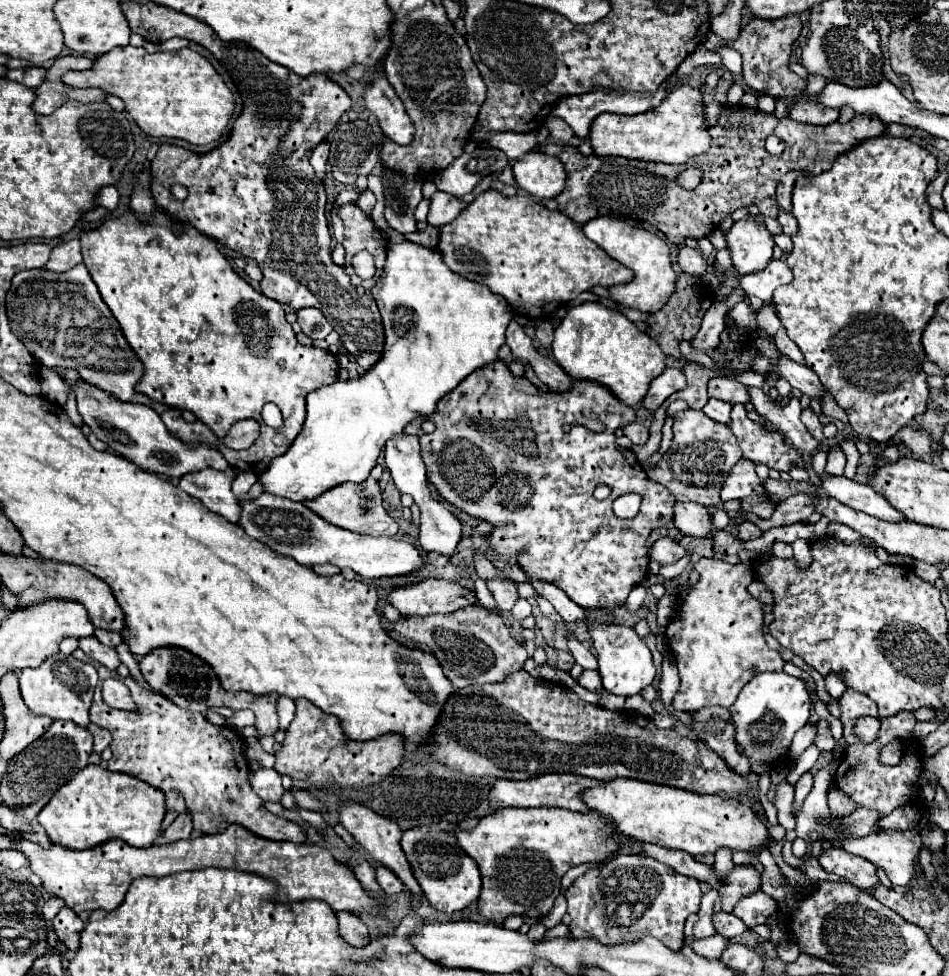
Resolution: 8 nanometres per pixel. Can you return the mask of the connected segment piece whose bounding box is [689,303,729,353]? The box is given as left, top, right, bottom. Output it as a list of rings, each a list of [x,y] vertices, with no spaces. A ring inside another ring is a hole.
[[[713,303],[713,305],[707,309],[707,313],[705,313],[705,317],[703,317],[703,321],[701,321],[699,333],[689,341],[695,351],[711,353],[713,349],[717,349],[717,345],[719,345],[719,341],[721,341],[721,339],[719,339],[719,337],[721,337],[721,331],[725,329],[725,319],[723,319],[723,315],[725,315],[727,309],[729,309],[729,307],[725,307],[723,303]]]

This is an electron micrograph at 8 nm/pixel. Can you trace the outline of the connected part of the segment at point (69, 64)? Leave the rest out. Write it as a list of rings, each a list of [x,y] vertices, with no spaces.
[[[67,55],[57,57],[55,63],[47,69],[47,77],[41,87],[35,89],[37,97],[33,101],[33,109],[41,115],[51,115],[57,107],[61,107],[65,101],[75,99],[81,103],[93,103],[93,101],[105,101],[107,93],[101,89],[75,89],[61,81],[63,73],[69,69],[85,71],[93,67],[93,59],[83,55]]]

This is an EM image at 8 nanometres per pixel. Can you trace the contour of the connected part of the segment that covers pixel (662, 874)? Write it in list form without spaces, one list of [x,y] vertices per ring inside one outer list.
[[[617,855],[601,869],[577,877],[565,891],[573,937],[595,935],[601,943],[619,943],[651,935],[673,949],[683,947],[685,919],[699,911],[701,895],[697,879],[681,875],[645,855]]]

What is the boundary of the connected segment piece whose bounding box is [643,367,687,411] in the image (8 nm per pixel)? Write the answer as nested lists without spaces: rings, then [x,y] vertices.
[[[683,367],[665,369],[657,379],[653,379],[649,393],[643,399],[643,405],[649,411],[655,411],[669,395],[673,395],[675,391],[681,391],[685,385],[687,385],[687,379],[685,379]]]

